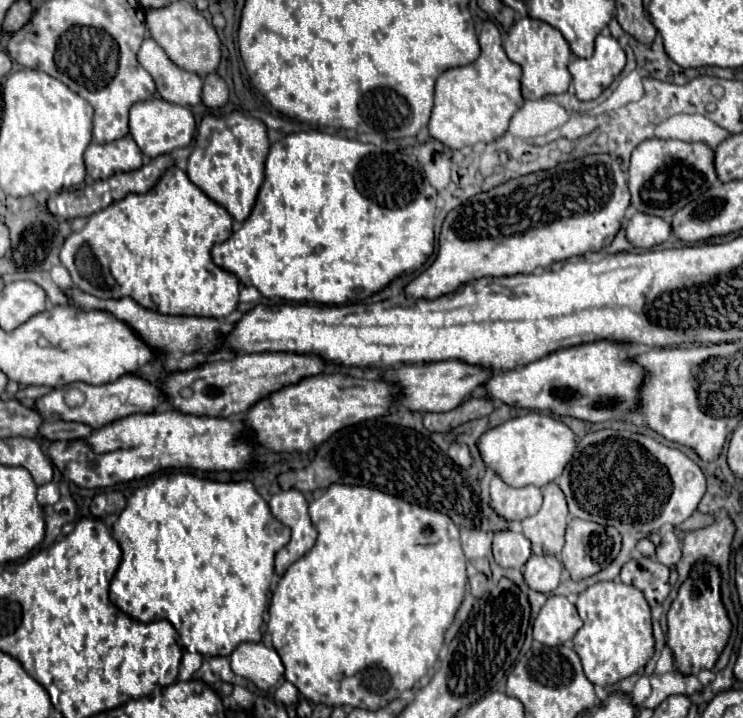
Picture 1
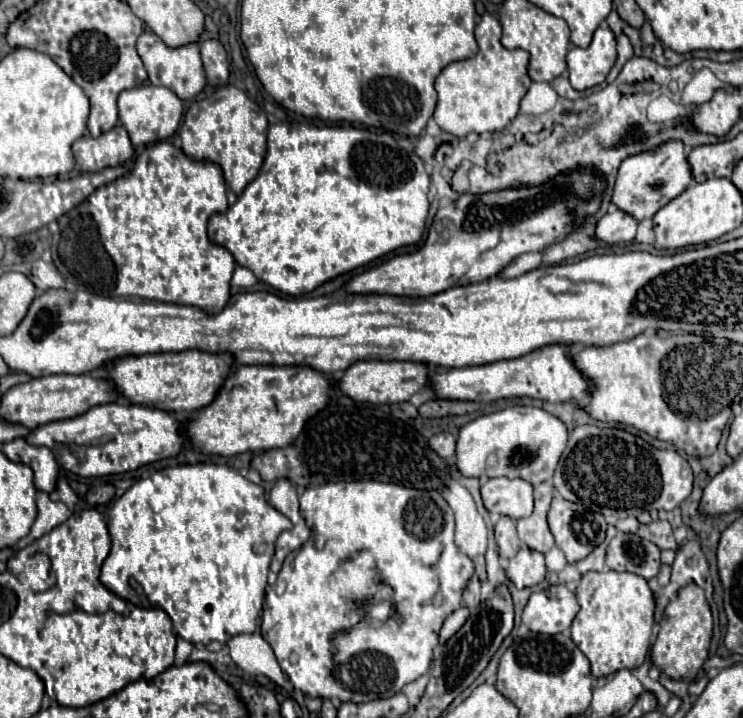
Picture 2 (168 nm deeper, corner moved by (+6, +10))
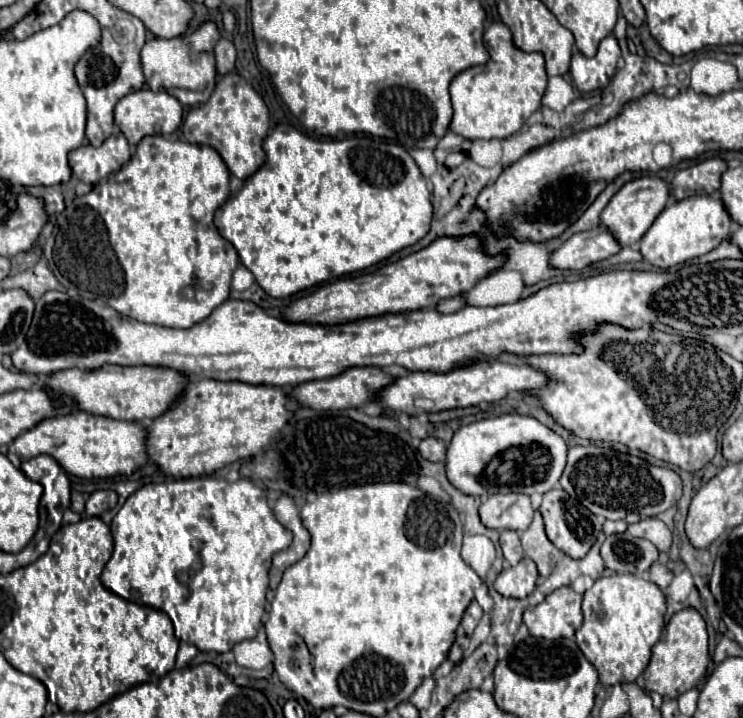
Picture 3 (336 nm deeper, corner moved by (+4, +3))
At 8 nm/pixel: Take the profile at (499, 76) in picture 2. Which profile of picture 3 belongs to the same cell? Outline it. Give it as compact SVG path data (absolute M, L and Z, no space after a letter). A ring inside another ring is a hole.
M493 23L485 35L483 35L491 59L485 65L477 65L471 69L461 71L453 81L451 81L451 103L455 109L451 131L465 139L505 139L513 133L517 133L525 121L541 107L541 97L547 89L547 73L545 73L545 59L543 53L525 53L513 43L513 35L505 23Z

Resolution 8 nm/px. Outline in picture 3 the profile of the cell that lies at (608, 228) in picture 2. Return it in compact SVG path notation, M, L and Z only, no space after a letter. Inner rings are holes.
M599 225L595 229L569 237L557 251L551 253L549 263L555 269L579 271L615 255L619 249L621 247L615 237L611 237L611 233L607 233L607 229Z

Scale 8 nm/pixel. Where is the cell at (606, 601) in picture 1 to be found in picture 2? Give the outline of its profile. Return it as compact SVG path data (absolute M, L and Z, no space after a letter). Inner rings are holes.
M587 572L581 576L575 596L581 610L571 624L571 638L591 662L591 674L601 678L623 668L641 666L651 646L655 610L647 580L631 572Z

